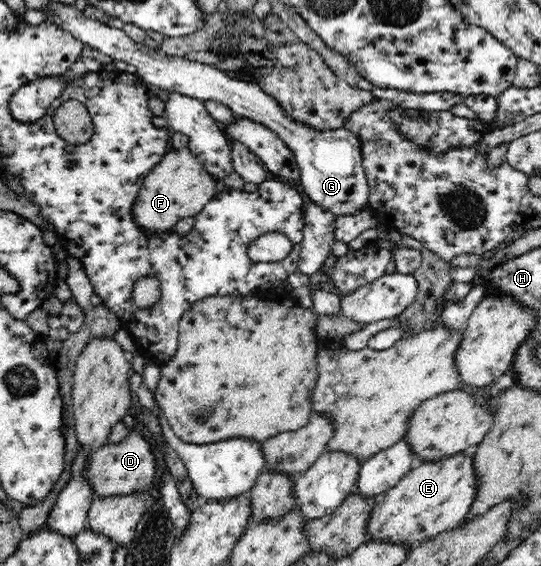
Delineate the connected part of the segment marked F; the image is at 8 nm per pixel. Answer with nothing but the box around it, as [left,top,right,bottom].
[134,147,218,232]

